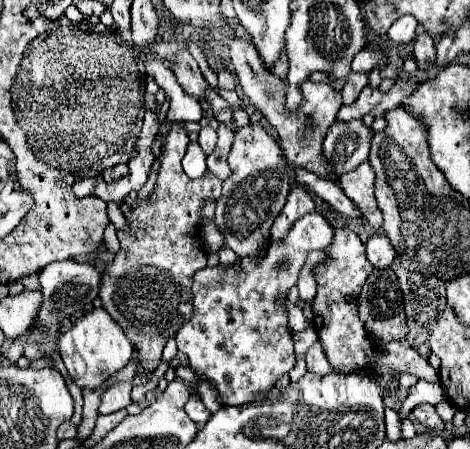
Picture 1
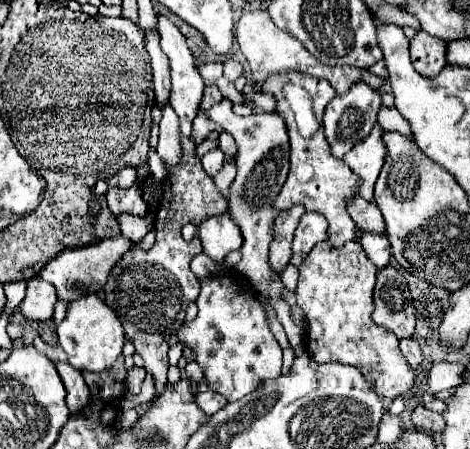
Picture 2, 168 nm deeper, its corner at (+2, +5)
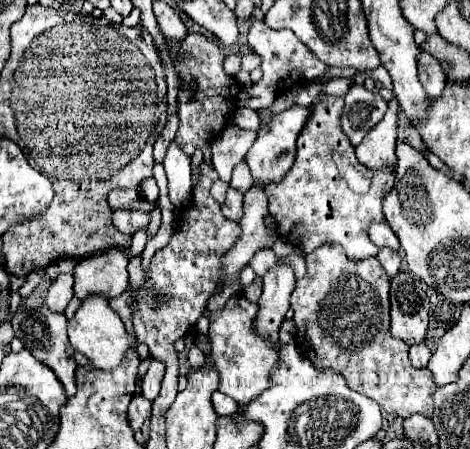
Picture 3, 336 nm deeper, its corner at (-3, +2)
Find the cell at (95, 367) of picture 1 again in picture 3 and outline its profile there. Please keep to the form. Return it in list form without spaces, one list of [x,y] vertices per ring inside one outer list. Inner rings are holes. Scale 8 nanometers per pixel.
[[[88,296],[82,300],[74,318],[68,322],[68,338],[76,352],[84,354],[96,370],[114,370],[124,360],[124,354],[132,348],[132,336],[128,334],[122,318],[110,308],[104,296]]]

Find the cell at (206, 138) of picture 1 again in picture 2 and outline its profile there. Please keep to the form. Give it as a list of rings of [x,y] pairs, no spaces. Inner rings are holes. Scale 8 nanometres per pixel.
[[[211,151],[211,153],[203,155],[201,161],[203,161],[203,167],[205,167],[207,175],[215,177],[217,171],[219,171],[219,167],[223,167],[223,153],[221,151]]]

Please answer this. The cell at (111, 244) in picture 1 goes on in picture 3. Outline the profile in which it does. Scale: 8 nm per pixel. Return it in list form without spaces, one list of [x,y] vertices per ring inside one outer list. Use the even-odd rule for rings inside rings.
[[[110,248],[86,256],[74,266],[74,294],[84,300],[90,294],[104,298],[120,296],[128,288],[128,250]]]

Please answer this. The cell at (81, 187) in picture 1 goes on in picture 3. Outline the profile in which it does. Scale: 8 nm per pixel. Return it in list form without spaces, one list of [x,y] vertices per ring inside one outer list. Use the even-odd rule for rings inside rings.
[[[122,188],[122,190],[112,190],[108,194],[108,204],[112,210],[118,208],[138,208],[138,210],[150,210],[150,202],[136,190],[136,188]]]

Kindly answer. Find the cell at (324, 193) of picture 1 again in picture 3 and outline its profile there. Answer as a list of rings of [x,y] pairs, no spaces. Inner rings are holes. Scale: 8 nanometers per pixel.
[[[382,220],[382,222],[372,222],[372,224],[368,226],[368,234],[370,234],[370,240],[372,240],[378,248],[388,246],[388,248],[392,248],[392,250],[396,250],[396,252],[400,250],[398,238],[396,238],[396,234],[392,232],[392,228],[388,226],[386,220]]]

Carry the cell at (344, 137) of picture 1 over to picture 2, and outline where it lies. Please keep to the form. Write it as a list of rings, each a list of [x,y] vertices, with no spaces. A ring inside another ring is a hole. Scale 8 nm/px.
[[[355,83],[355,87],[351,87],[351,91],[347,91],[347,95],[337,95],[325,109],[325,117],[323,117],[323,129],[327,135],[327,141],[331,145],[331,153],[335,157],[343,157],[357,141],[365,139],[369,135],[369,131],[373,129],[373,125],[377,123],[377,113],[381,109],[381,97],[377,91],[373,91],[367,83]]]

